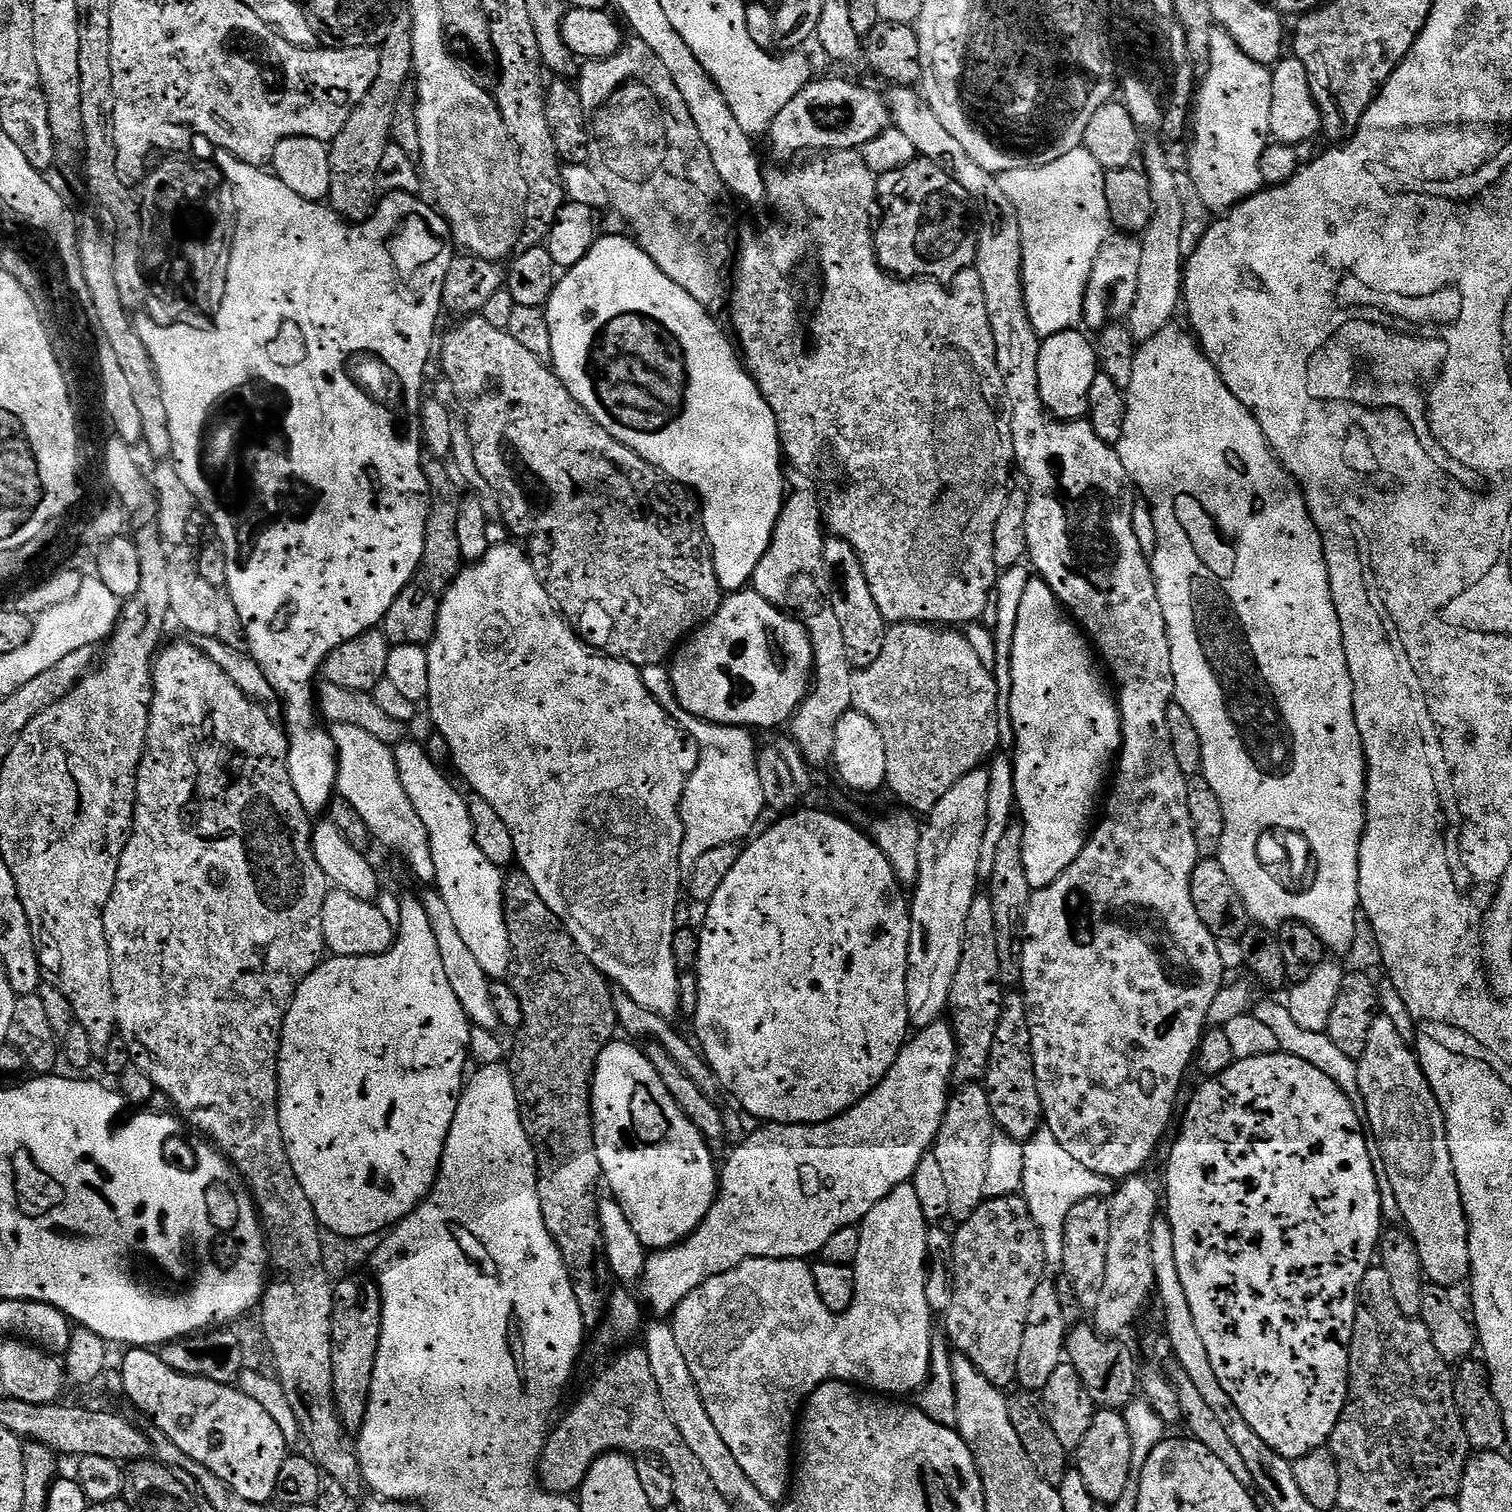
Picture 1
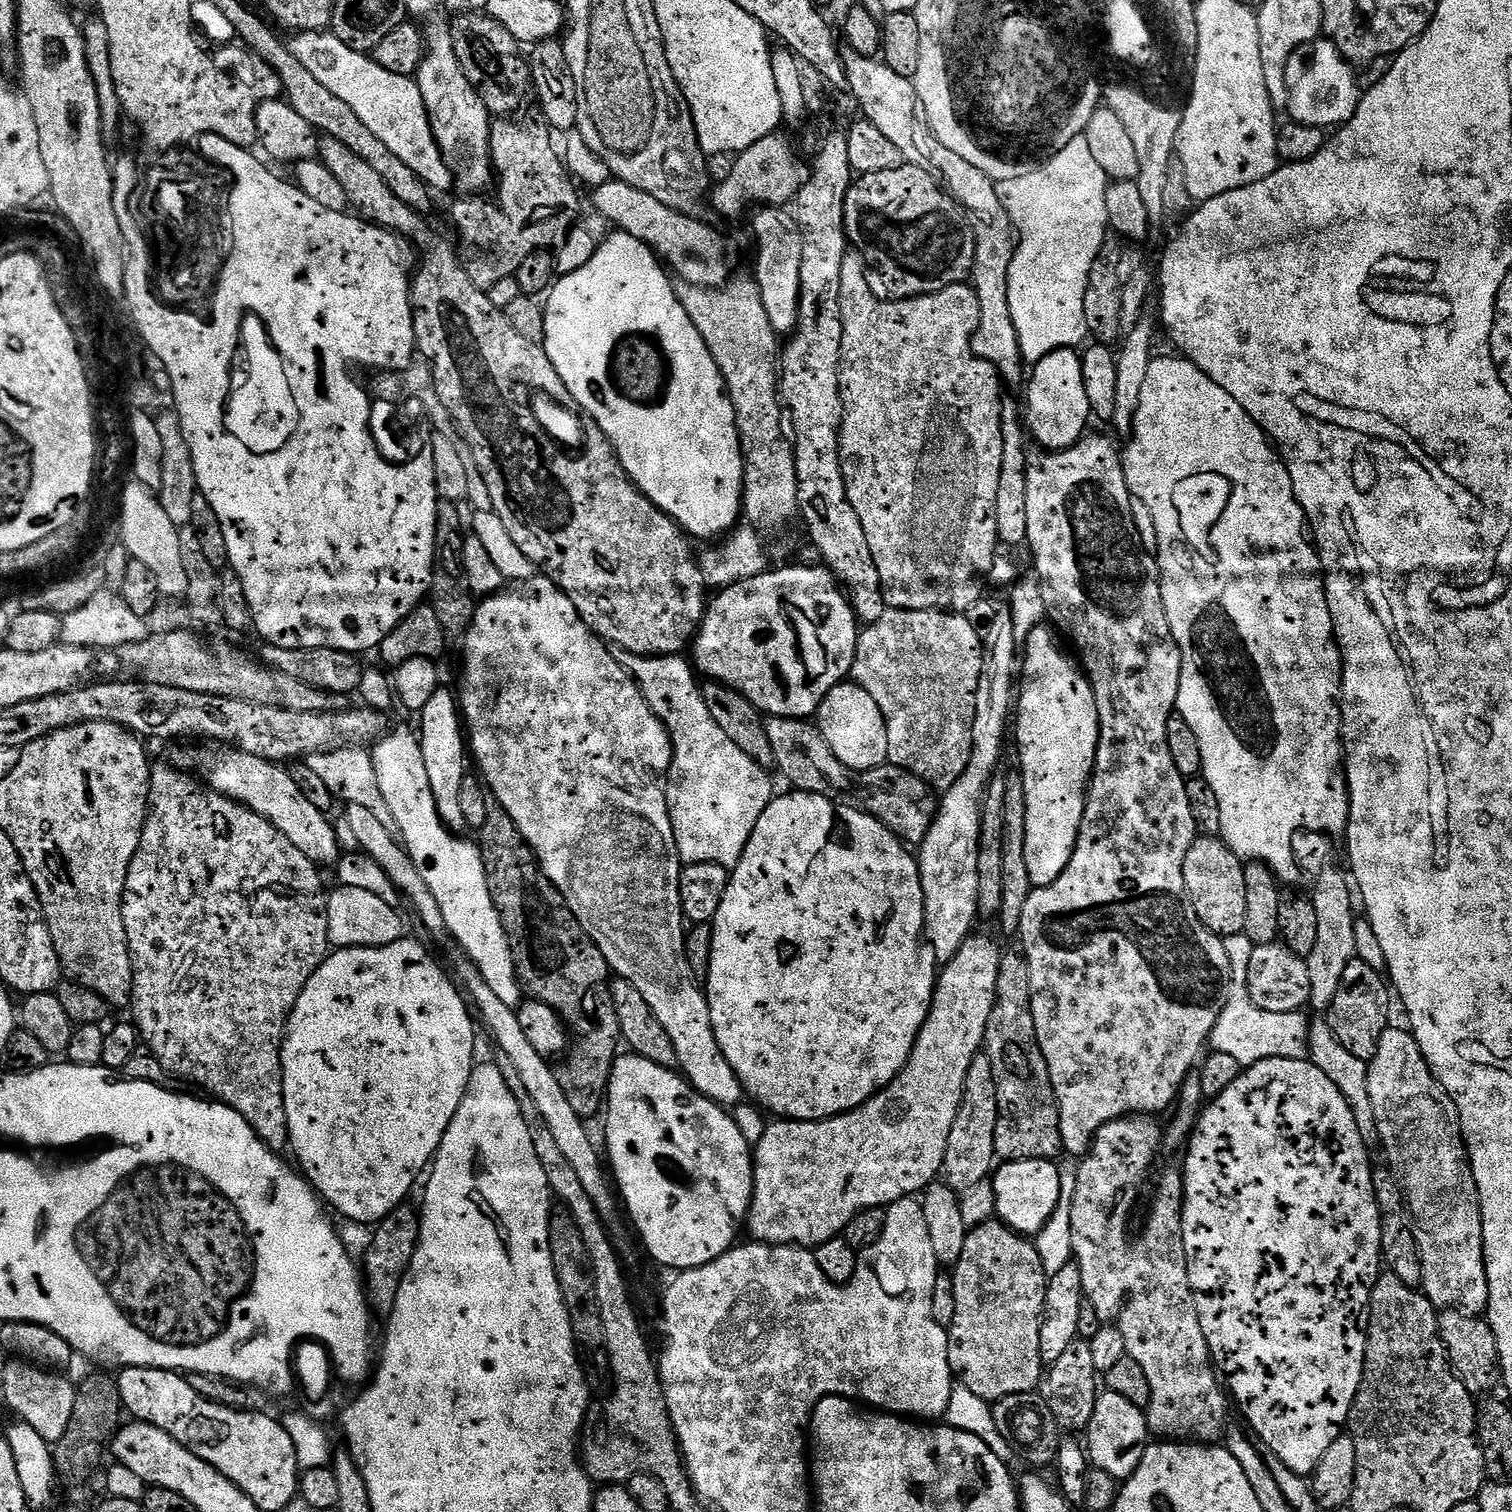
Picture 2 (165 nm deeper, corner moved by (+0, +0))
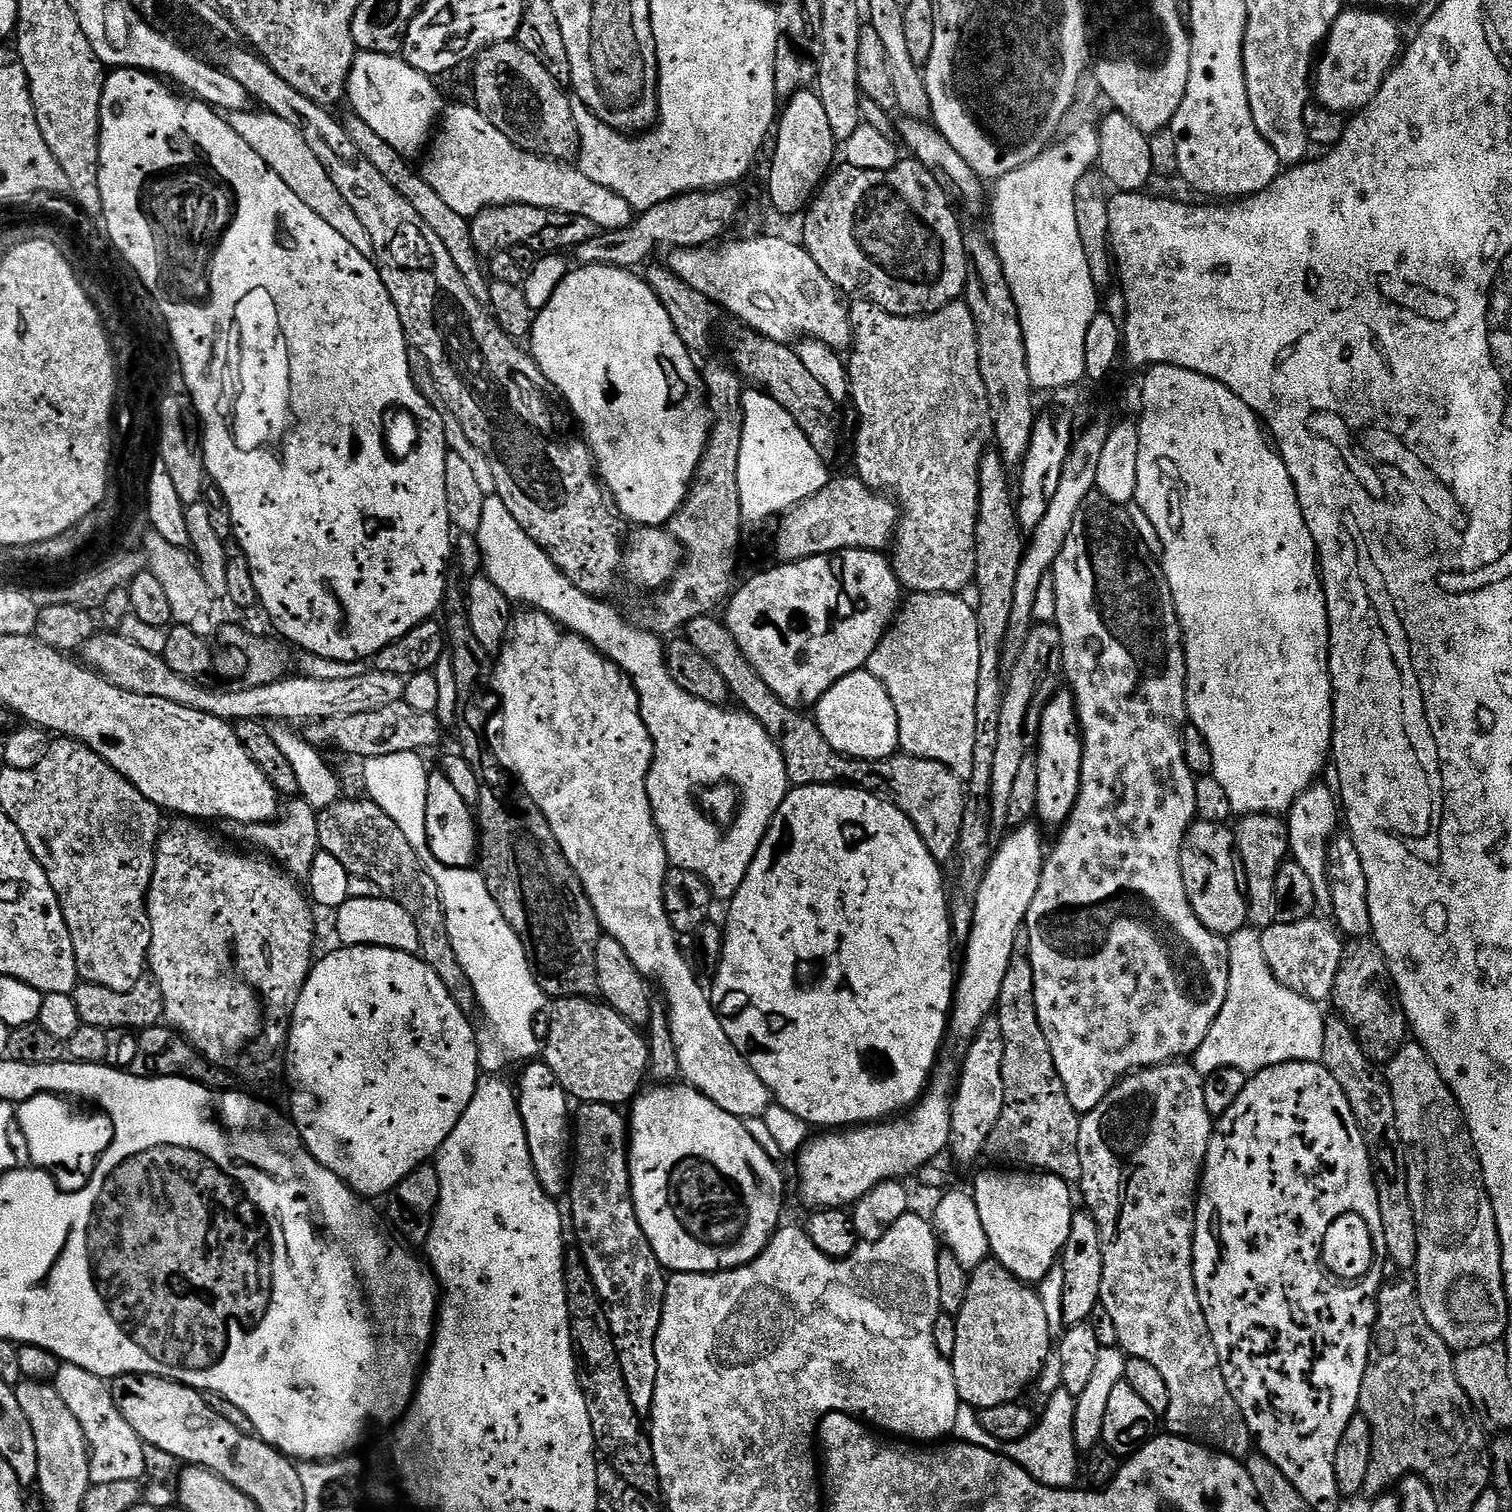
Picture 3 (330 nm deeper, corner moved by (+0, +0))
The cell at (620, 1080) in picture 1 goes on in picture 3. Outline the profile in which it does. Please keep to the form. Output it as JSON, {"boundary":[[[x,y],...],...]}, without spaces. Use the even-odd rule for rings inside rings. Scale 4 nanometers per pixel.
{"boundary":[[[664,1082],[641,1091],[636,1099],[631,1101],[630,1112],[630,1147],[628,1150],[628,1165],[632,1178],[632,1201],[638,1214],[638,1222],[658,1258],[658,1262],[669,1273],[677,1272],[730,1272],[734,1268],[744,1268],[772,1241],[772,1235],[781,1227],[780,1215],[784,1212],[784,1176],[773,1157],[752,1137],[752,1129],[739,1116],[726,1114],[710,1098],[702,1095],[697,1088],[684,1082]]]}

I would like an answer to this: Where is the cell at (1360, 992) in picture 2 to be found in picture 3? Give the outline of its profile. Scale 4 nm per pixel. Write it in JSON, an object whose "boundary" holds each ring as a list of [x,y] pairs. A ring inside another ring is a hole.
{"boundary":[[[1357,936],[1343,945],[1340,969],[1330,1000],[1336,1003],[1340,1011],[1337,1013],[1354,1030],[1362,1050],[1373,1062],[1393,1060],[1398,1050],[1404,1047],[1410,1025],[1396,994],[1386,958],[1375,939]]]}

